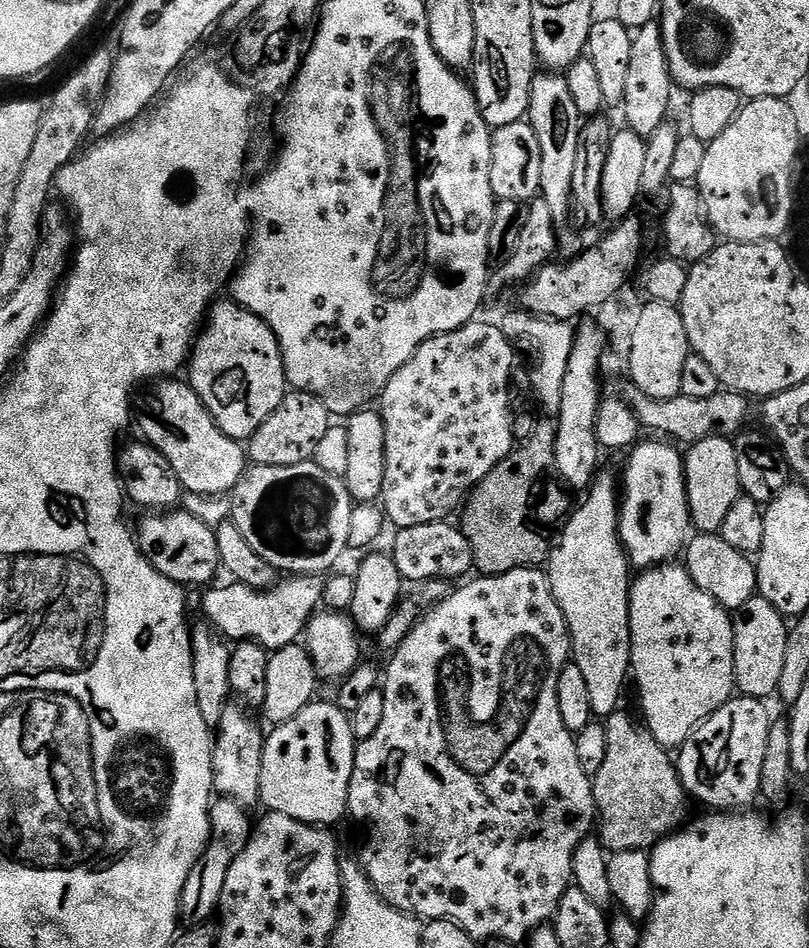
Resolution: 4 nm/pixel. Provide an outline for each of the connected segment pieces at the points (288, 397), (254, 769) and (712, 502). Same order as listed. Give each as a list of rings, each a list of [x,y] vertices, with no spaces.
[[[295,390],[285,391],[282,402],[258,430],[246,441],[246,456],[255,466],[298,466],[312,460],[326,430],[333,427],[334,417],[326,410],[322,398]]]
[[[230,706],[222,714],[220,727],[214,732],[212,750],[212,786],[221,797],[236,800],[252,810],[260,804],[260,779],[262,778],[262,754],[265,733],[256,729],[256,724],[247,716],[247,711]]]
[[[726,436],[702,438],[702,442],[691,445],[683,453],[683,458],[691,527],[700,534],[719,533],[730,506],[734,506],[742,495],[738,482],[736,445]]]

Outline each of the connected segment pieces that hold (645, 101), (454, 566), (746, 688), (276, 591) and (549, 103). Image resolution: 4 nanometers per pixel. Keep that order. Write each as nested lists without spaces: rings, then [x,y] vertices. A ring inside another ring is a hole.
[[[653,22],[635,29],[630,46],[630,66],[626,66],[624,75],[623,123],[631,128],[634,134],[645,138],[652,136],[654,130],[658,130],[658,126],[662,126],[669,119],[668,107],[672,104],[672,88],[674,89],[674,81],[670,74],[659,23]]]
[[[439,520],[430,522],[426,526],[410,526],[399,529],[395,533],[397,536],[392,540],[390,555],[394,566],[398,566],[398,574],[401,580],[411,582],[411,580],[443,580],[445,582],[459,581],[467,577],[473,571],[472,547],[465,538],[463,531],[456,528],[452,522]],[[459,576],[464,576],[460,577]]]
[[[755,595],[746,602],[746,606],[735,609],[732,616],[734,626],[734,674],[736,687],[745,696],[770,698],[776,696],[778,678],[782,675],[782,666],[786,662],[786,638],[789,621],[774,610],[766,598]]]
[[[297,575],[284,578],[271,588],[251,588],[245,584],[228,582],[225,588],[212,586],[204,596],[207,623],[213,624],[221,636],[232,642],[253,640],[263,648],[275,650],[297,643],[305,635],[308,622],[324,603],[323,575]]]
[[[538,74],[533,78],[527,119],[531,123],[534,134],[538,134],[538,146],[542,146],[540,196],[554,214],[559,255],[568,256],[564,258],[575,258],[582,251],[582,243],[580,244],[579,234],[574,229],[568,228],[568,211],[571,213],[574,208],[572,179],[574,178],[574,166],[578,166],[582,117],[578,106],[574,106],[574,97],[570,95],[570,86],[563,75]]]

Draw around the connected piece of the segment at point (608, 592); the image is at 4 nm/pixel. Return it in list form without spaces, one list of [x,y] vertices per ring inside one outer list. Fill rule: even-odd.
[[[605,474],[597,475],[596,479],[592,481],[591,488],[587,489],[584,500],[584,505],[580,509],[573,511],[567,517],[566,523],[563,525],[562,531],[558,536],[558,543],[553,547],[547,561],[546,561],[546,575],[554,598],[558,602],[558,606],[562,610],[562,614],[566,618],[566,626],[568,632],[572,635],[572,655],[570,657],[571,663],[578,666],[578,670],[582,670],[582,674],[586,681],[588,693],[590,693],[590,706],[592,707],[593,717],[607,718],[621,707],[620,699],[624,696],[624,683],[629,683],[630,669],[632,666],[632,635],[630,634],[630,598],[628,593],[630,591],[630,565],[628,556],[624,552],[624,547],[620,541],[620,502],[621,497],[618,495],[618,480],[612,476],[604,476]]]

